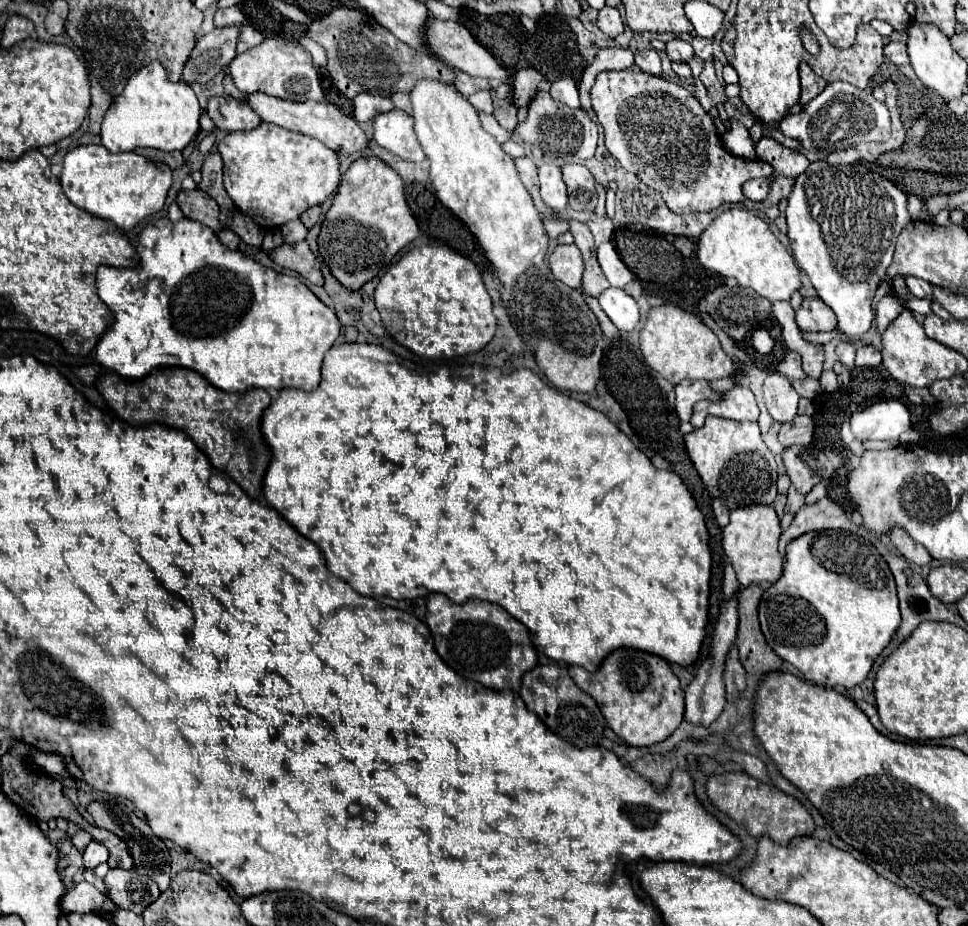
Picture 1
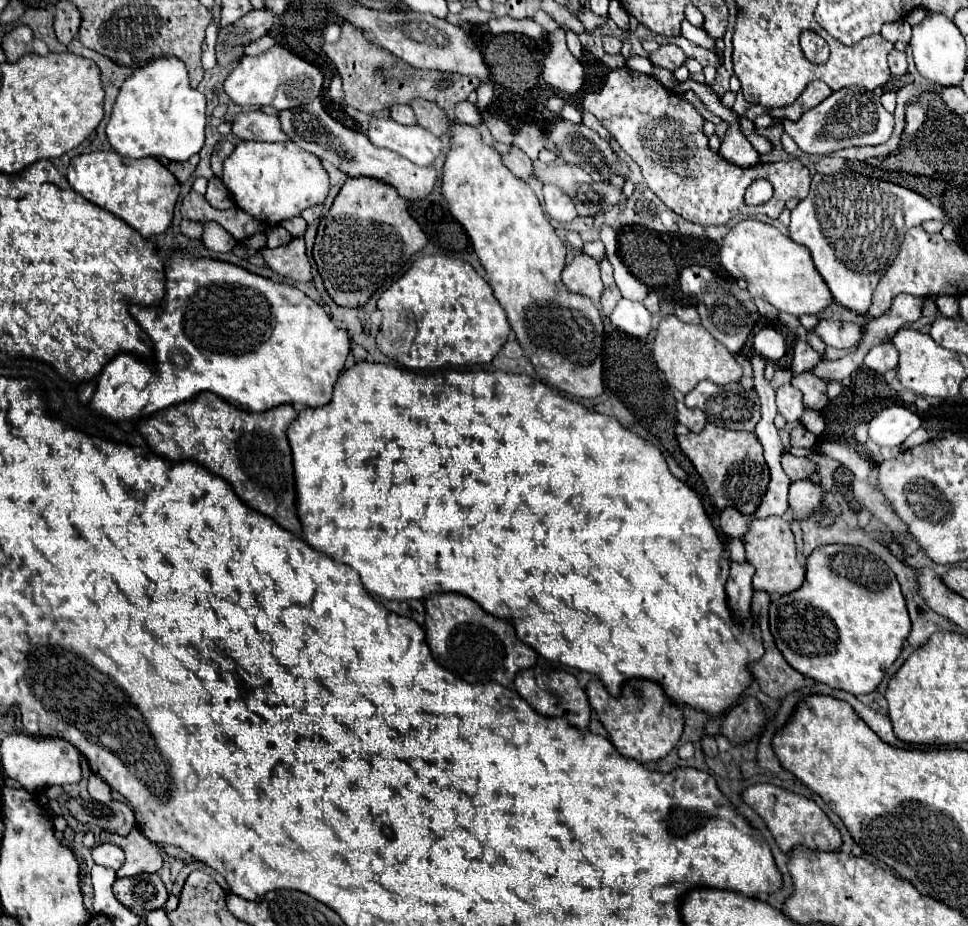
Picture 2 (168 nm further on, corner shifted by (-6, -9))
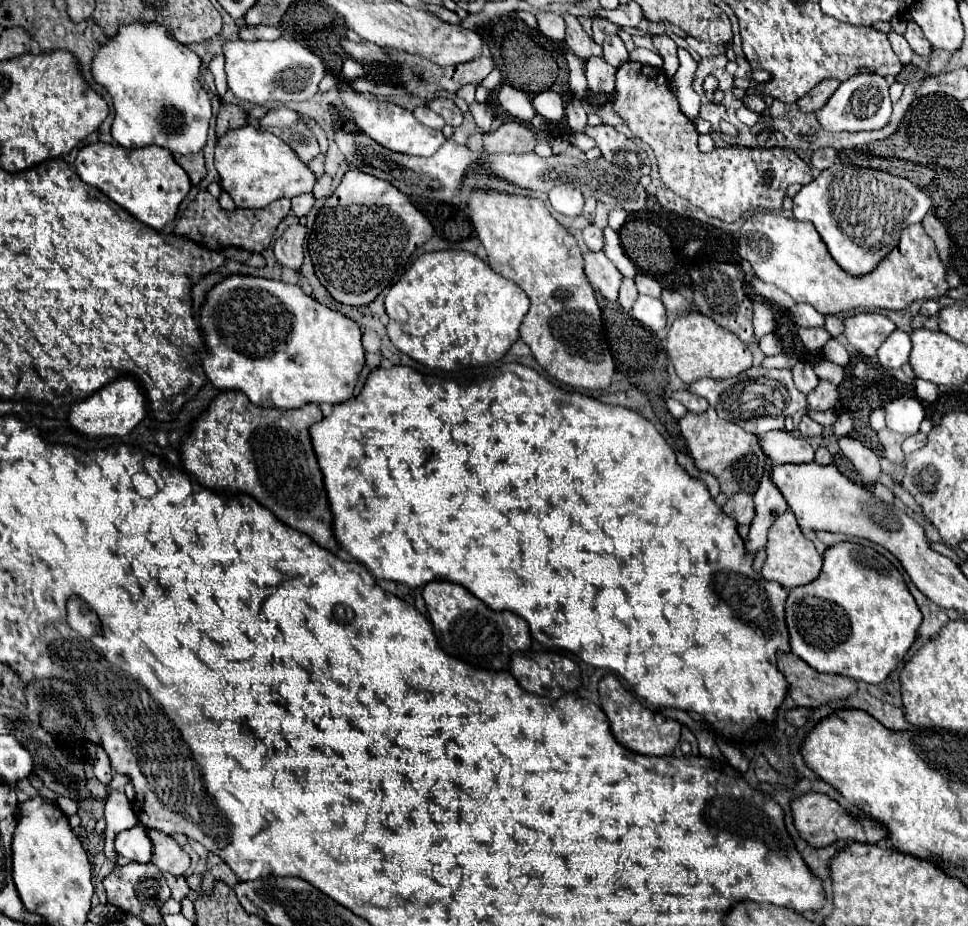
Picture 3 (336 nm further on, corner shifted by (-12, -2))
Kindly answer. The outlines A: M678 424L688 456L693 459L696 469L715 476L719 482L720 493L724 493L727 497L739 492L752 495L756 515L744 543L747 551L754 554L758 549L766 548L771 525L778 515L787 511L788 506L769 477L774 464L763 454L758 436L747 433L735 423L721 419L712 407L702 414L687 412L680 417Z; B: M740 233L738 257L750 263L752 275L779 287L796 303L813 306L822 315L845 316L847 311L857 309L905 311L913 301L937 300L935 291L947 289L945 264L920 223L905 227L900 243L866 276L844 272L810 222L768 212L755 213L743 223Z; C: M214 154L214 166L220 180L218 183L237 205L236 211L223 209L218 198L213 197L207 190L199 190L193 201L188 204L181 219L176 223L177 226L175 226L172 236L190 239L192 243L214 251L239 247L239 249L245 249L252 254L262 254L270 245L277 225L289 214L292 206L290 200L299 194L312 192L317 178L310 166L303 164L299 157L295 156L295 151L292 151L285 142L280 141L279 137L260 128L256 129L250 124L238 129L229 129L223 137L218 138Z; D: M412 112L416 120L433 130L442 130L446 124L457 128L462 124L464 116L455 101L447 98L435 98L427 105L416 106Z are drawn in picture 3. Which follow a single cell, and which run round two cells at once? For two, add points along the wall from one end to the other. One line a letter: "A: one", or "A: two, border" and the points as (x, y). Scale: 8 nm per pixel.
A: two, border (767, 459), (763, 467), (763, 475), (759, 481), (758, 489), (752, 496)
B: one
C: two, border (289, 200), (284, 197), (256, 208), (237, 208)
D: two, border (428, 104), (437, 113), (446, 123)

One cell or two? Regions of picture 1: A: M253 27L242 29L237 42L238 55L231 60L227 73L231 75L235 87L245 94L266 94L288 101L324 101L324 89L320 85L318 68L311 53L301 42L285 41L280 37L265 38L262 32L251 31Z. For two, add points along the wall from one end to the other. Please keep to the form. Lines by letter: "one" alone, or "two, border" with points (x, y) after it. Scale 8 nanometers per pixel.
A: two, border (265, 38), (257, 46), (252, 46), (238, 54)

